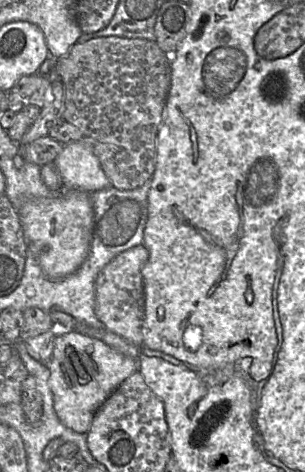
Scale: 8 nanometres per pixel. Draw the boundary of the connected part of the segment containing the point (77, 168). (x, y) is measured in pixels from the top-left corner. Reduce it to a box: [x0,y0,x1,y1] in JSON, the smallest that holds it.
[53,143,110,193]

